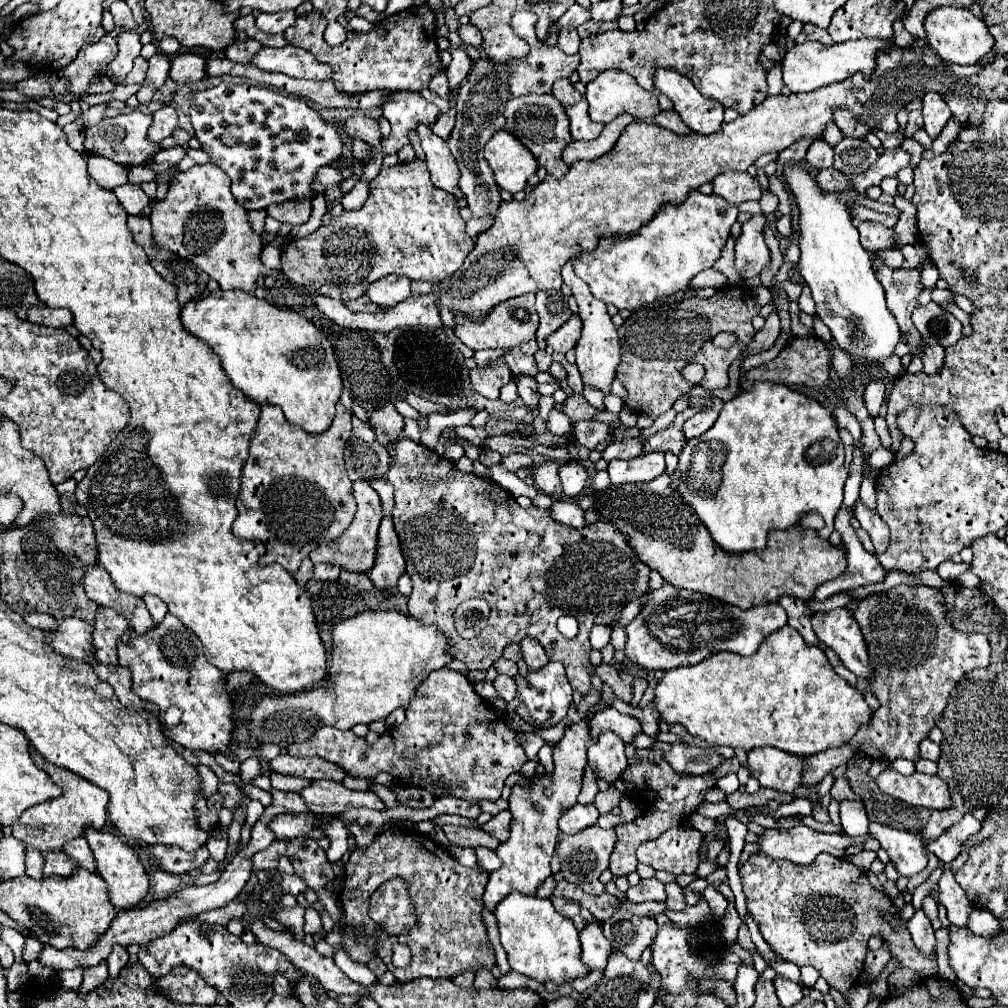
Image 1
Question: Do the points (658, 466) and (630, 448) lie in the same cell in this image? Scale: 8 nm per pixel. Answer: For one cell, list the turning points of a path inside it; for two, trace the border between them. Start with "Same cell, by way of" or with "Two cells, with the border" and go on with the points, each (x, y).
Two cells, with the border (609, 463), (616, 459), (636, 458), (644, 453)

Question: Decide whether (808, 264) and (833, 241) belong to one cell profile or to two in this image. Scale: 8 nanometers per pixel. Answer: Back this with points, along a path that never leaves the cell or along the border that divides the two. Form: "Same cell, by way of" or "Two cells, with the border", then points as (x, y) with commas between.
Same cell, by way of (821, 252)

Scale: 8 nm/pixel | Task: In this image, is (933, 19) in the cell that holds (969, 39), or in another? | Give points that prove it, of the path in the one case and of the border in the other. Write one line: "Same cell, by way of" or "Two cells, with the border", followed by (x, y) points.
Same cell, by way of (954, 19)

